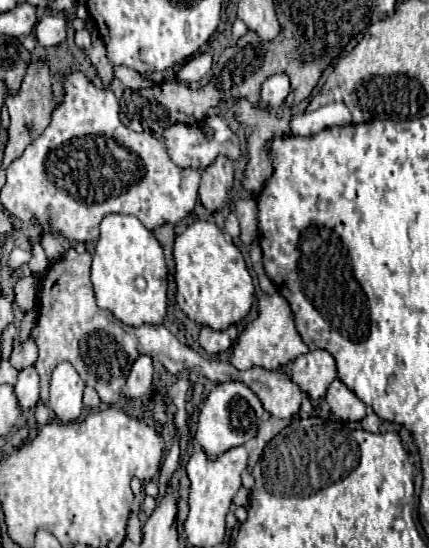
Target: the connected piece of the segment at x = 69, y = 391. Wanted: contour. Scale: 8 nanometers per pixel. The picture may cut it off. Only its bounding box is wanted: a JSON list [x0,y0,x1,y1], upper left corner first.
[48,363,84,423]

